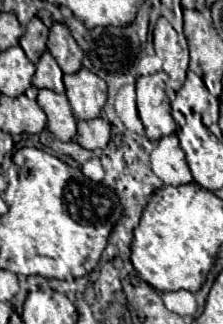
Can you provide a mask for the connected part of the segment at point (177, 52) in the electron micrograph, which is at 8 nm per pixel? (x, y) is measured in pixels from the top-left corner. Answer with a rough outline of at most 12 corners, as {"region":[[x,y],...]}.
{"region":[[166,18],[154,28],[154,50],[168,84],[180,90],[190,58]]}

